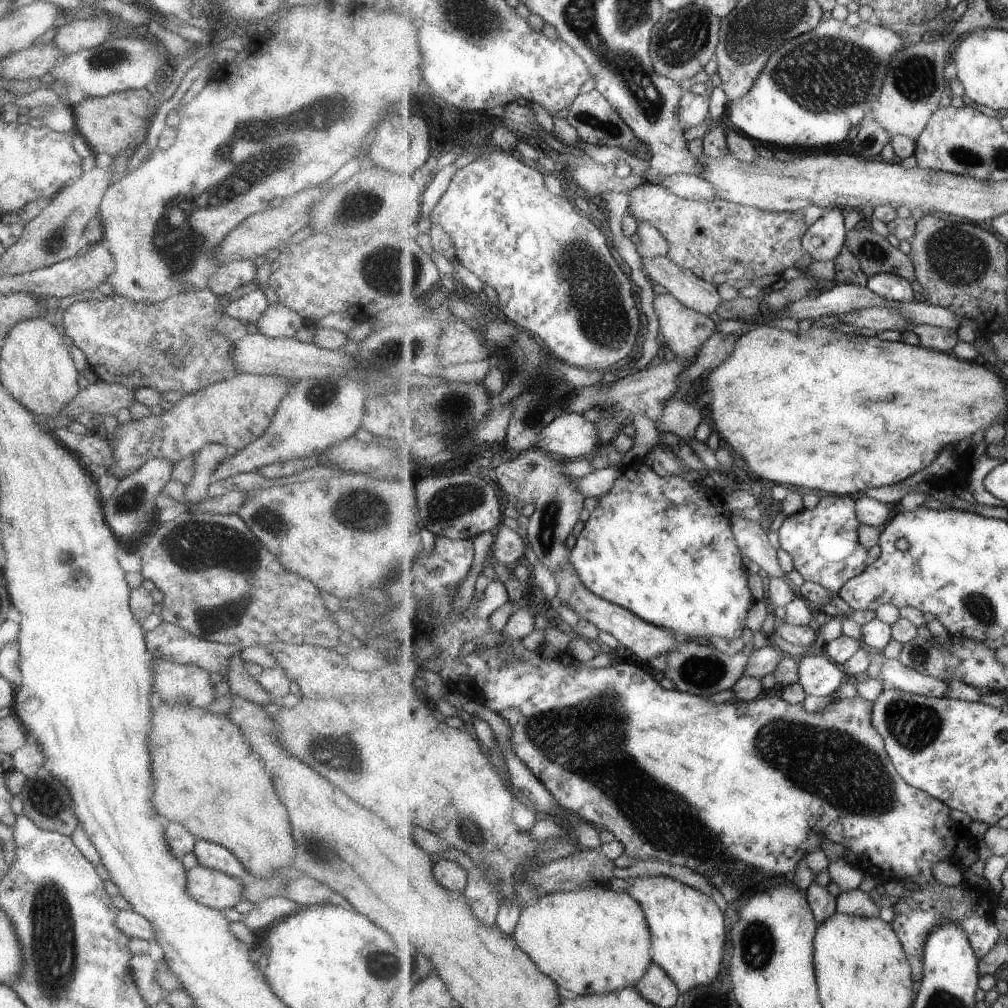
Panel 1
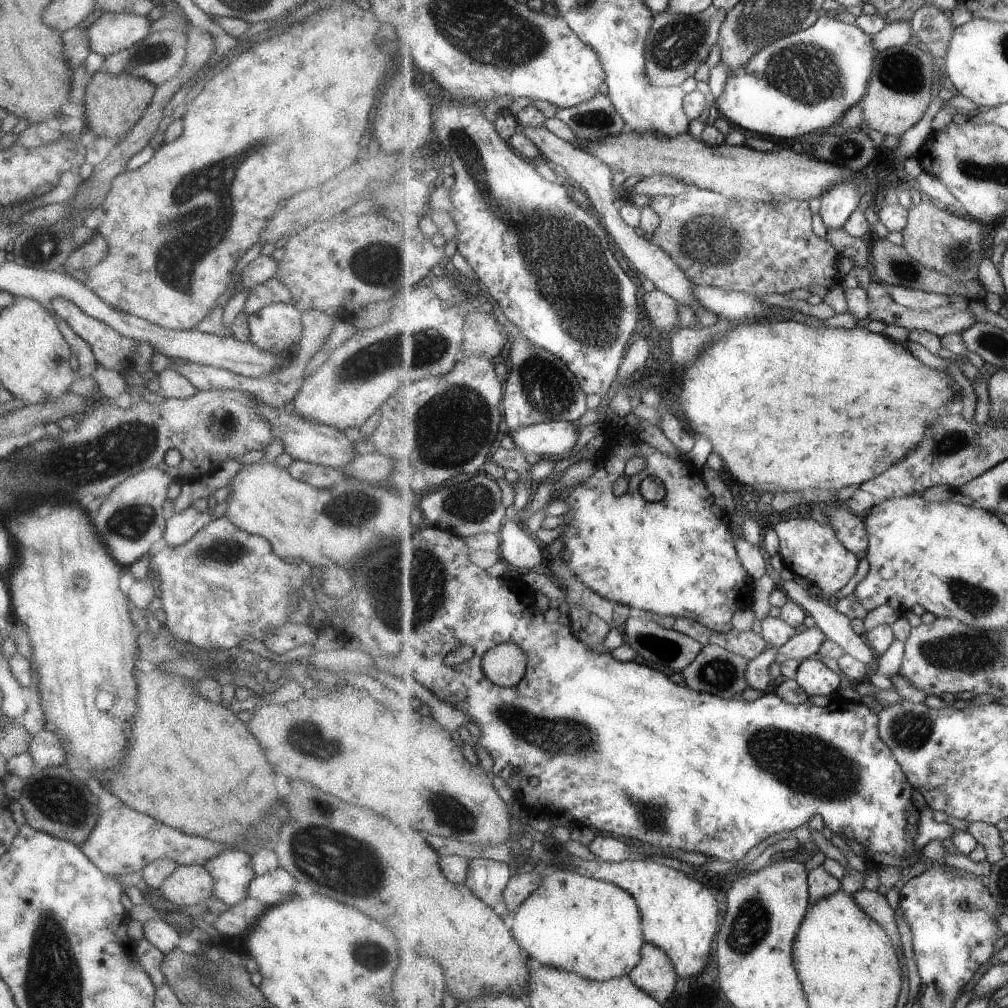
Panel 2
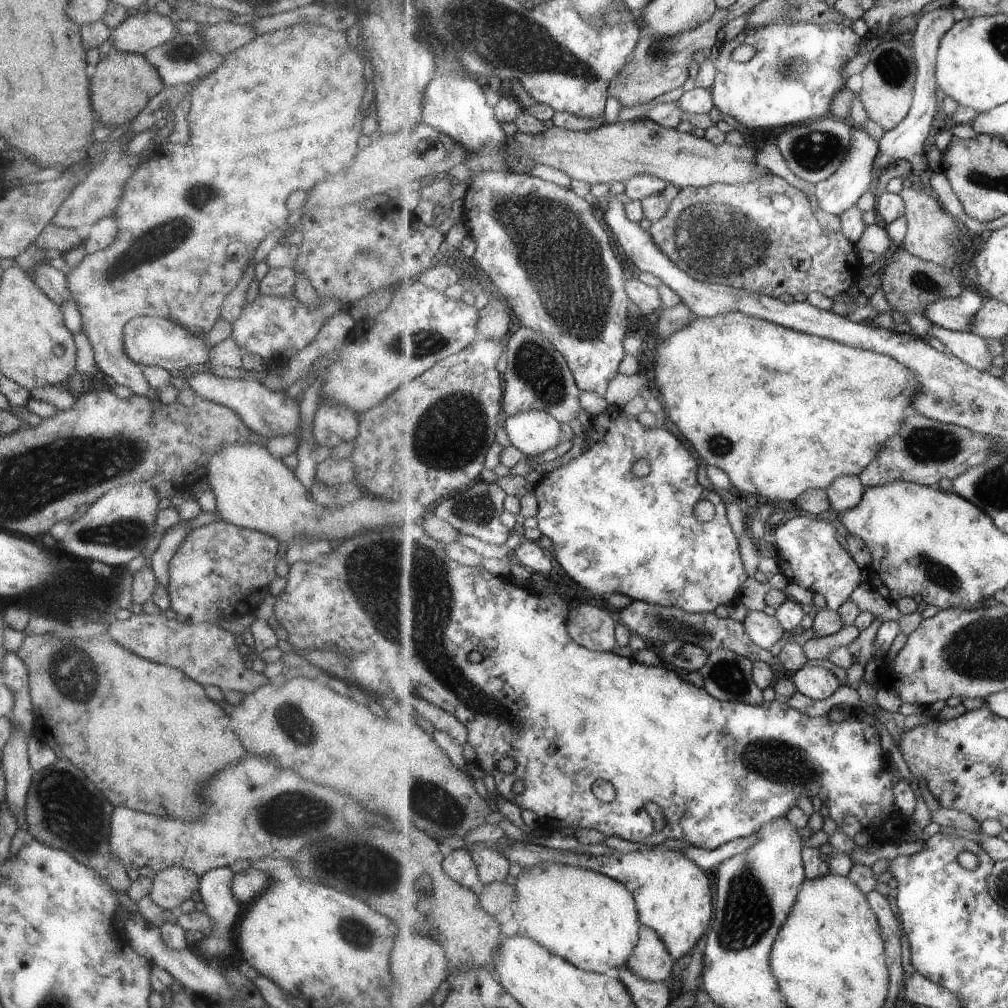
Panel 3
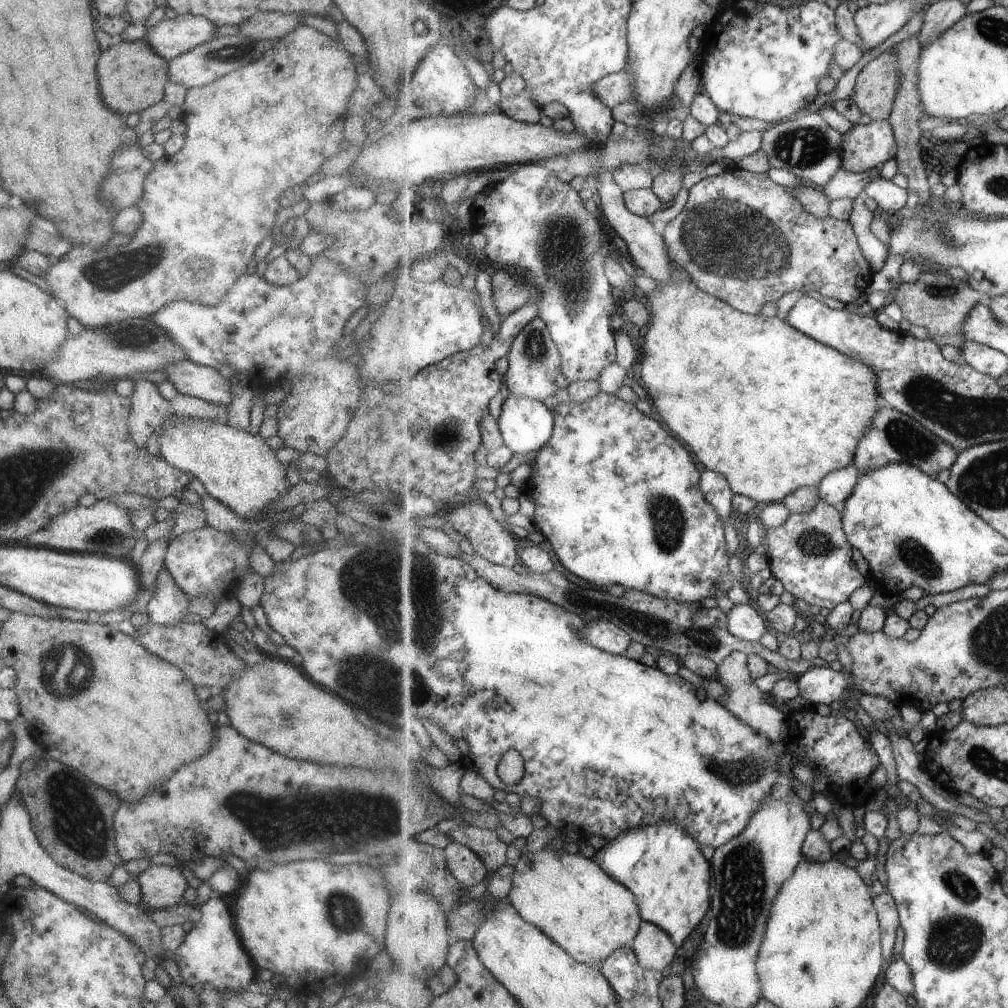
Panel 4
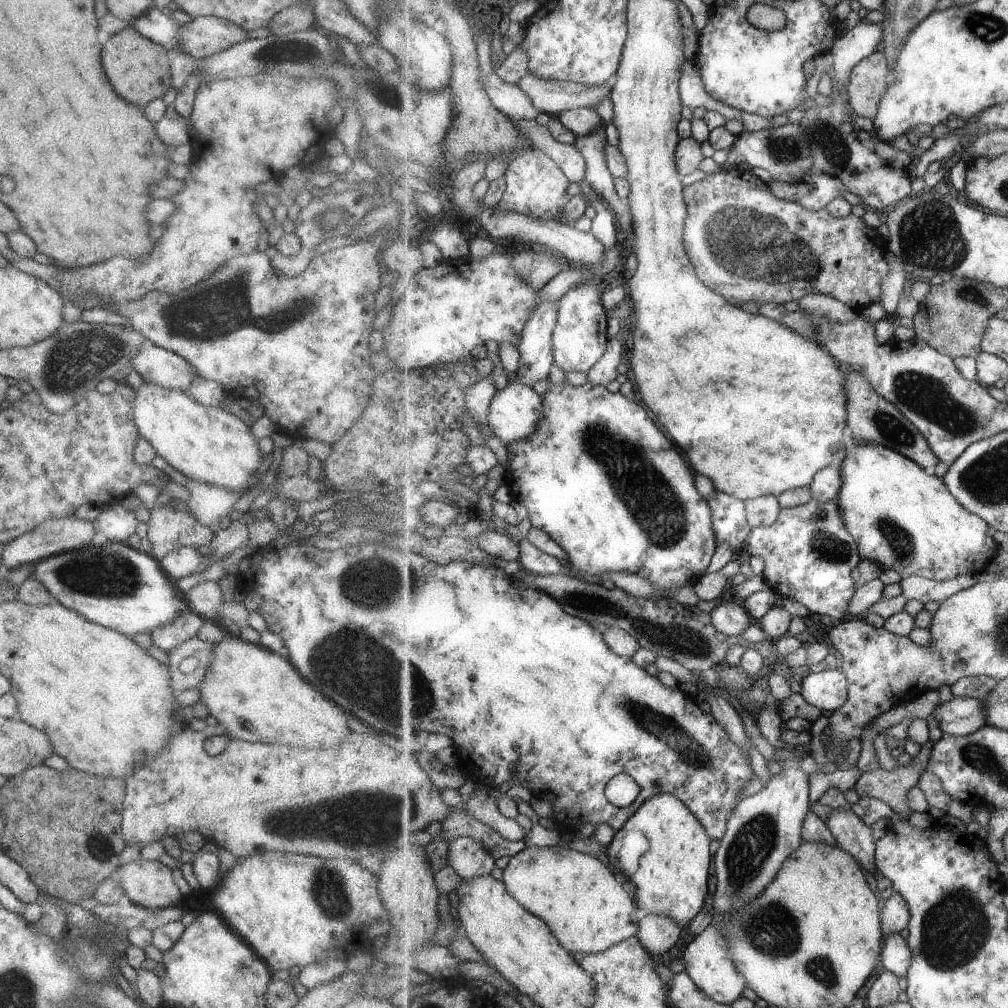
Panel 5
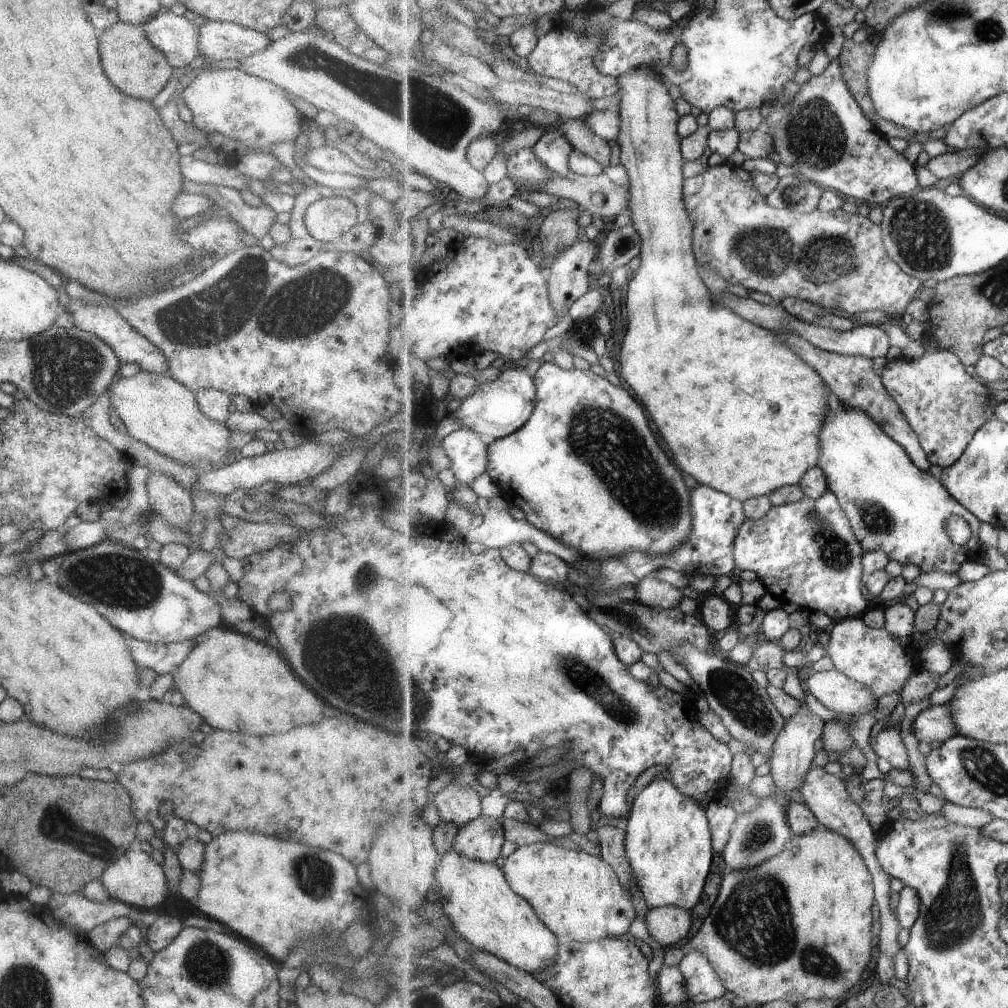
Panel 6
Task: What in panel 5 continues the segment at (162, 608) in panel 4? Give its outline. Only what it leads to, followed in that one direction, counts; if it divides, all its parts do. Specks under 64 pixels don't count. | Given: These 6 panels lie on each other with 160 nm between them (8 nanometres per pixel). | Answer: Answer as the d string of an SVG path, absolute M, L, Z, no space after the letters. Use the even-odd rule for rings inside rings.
M191 610L180 612L173 620L150 630L151 644L166 653L195 635L203 621Z

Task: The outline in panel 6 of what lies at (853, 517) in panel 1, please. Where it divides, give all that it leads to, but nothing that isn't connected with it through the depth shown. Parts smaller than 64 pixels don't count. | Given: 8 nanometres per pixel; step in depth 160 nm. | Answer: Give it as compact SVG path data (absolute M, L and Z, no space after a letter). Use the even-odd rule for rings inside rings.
M833 492L827 493L819 500L805 497L796 503L775 505L767 516L756 521L747 517L739 529L734 553L737 568L754 572L765 586L765 590L781 604L793 602L809 612L824 612L833 622L859 617L872 605L863 594L866 581L861 581L865 550L855 536L850 518L843 510L841 501Z

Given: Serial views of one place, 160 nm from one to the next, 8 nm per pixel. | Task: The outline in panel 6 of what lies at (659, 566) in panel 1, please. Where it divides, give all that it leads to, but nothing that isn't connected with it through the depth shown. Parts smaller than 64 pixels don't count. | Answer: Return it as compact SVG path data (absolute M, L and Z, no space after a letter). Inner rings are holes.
M546 360L545 363L541 364L534 378L538 389L534 415L531 416L523 428L505 438L489 441L488 446L490 461L487 473L493 478L501 490L501 496L510 503L511 508L524 514L525 520L534 524L537 528L551 533L557 540L580 552L589 561L598 560L601 562L603 559L622 557L624 553L637 549L651 555L664 555L675 548L678 549L687 540L692 527L693 491L689 490L689 486L683 480L683 474L679 472L679 468L669 460L669 456L661 448L661 444L657 440L657 434L653 434L653 430L651 430L651 424L649 424L649 418L647 418L645 410L631 396L631 392L627 392L621 386L613 386L609 380L600 378L592 371L582 371L577 368L562 369L552 360Z

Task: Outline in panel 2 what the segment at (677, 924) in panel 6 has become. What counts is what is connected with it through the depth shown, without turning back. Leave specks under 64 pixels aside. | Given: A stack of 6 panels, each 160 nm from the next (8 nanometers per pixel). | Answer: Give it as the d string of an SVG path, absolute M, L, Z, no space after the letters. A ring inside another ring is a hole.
M644 944L641 962L629 976L639 988L655 997L659 1004L665 1004L675 996L678 979L676 968L669 955L654 944Z

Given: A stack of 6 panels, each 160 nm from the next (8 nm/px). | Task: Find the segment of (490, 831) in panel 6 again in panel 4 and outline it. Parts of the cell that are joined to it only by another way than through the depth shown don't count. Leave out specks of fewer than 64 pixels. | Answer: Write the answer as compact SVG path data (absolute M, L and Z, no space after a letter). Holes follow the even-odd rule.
M452 841L444 851L448 868L462 887L475 886L489 877L490 872L483 859L468 846Z

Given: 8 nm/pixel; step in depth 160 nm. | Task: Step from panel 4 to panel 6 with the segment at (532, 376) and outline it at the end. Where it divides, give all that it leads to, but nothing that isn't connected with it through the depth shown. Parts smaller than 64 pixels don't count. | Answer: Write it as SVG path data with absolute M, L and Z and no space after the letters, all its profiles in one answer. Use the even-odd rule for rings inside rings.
M577 239L566 251L560 252L548 275L550 299L553 301L558 320L569 314L573 302L594 286L588 279L588 268L594 261L598 244L590 239Z

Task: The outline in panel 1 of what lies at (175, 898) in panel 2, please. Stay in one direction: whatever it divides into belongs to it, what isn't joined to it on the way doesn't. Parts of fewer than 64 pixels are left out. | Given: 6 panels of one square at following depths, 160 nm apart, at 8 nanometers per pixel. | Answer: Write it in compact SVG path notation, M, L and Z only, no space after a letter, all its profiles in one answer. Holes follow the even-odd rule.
M196 864L185 873L187 894L196 903L217 909L232 908L242 900L245 882L225 873Z

